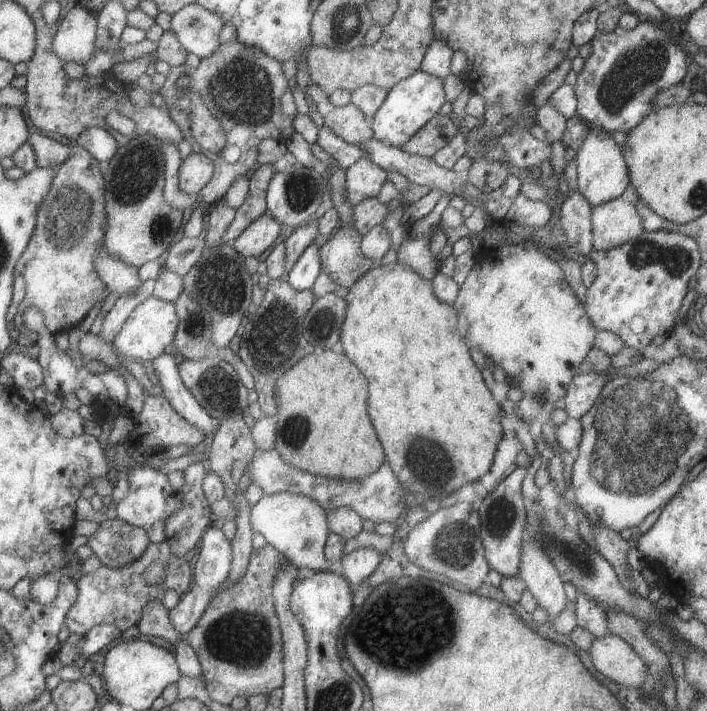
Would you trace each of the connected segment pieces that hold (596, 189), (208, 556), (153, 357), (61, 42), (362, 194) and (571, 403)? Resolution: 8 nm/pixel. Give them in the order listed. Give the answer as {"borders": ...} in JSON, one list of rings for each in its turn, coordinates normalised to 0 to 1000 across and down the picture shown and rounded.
{"borders":[[[[836,180],[816,214],[818,259],[815,264],[836,290],[844,290],[880,277],[893,259],[888,233],[881,219],[881,208],[871,203],[867,191],[851,181]]],[[[297,743],[287,758],[287,769],[283,785],[276,797],[276,821],[270,831],[260,837],[257,847],[240,861],[240,875],[249,887],[257,893],[270,892],[283,878],[294,852],[298,850],[304,831],[325,812],[328,806],[332,778],[330,762],[322,759],[314,743]]],[[[219,416],[211,418],[184,444],[177,464],[164,475],[160,487],[165,498],[178,505],[221,508],[243,492],[255,459],[256,444],[252,440],[250,425],[236,425]]],[[[110,6],[85,32],[78,70],[91,89],[107,86],[122,91],[137,69],[140,25],[124,11]]],[[[512,222],[491,239],[491,248],[494,278],[504,290],[535,276],[552,242],[528,224]]],[[[840,523],[819,525],[812,529],[799,558],[799,577],[803,586],[822,591],[847,560],[860,533],[860,527]]]]}

